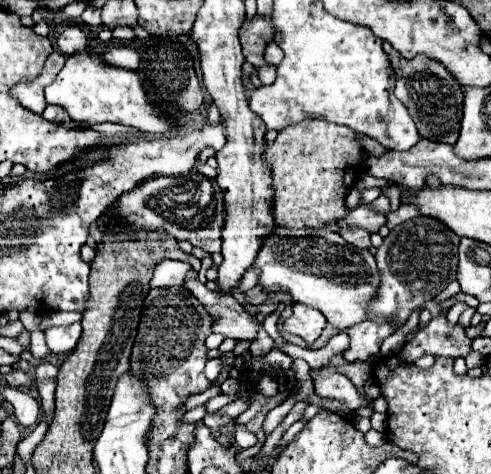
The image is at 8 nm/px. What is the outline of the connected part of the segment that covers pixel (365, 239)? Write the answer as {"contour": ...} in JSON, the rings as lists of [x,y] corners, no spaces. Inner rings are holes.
{"contour":[[[344,228],[340,230],[340,236],[344,240],[348,240],[352,246],[358,246],[358,248],[370,248],[372,242],[370,242],[370,234],[366,230],[354,230],[354,228]]]}

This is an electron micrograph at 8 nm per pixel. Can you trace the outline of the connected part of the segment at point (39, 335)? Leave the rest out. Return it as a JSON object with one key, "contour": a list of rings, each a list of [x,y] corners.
{"contour":[[[34,330],[34,332],[32,332],[30,352],[32,352],[32,356],[34,356],[34,358],[44,358],[44,360],[52,356],[52,352],[50,352],[50,350],[48,350],[48,346],[46,346],[44,332],[38,332],[38,330]]]}

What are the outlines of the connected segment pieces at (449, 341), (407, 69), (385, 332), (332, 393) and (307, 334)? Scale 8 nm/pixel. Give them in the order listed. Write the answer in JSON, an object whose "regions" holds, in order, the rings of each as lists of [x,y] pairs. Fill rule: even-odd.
{"regions":[[[[440,312],[438,318],[430,320],[424,330],[420,330],[412,342],[408,342],[400,358],[404,362],[414,362],[424,354],[432,356],[452,356],[452,358],[466,358],[470,352],[470,338],[464,334],[462,326],[452,326],[446,316]]],[[[390,56],[390,64],[396,70],[396,90],[400,94],[400,100],[408,108],[412,120],[416,122],[420,136],[428,140],[440,140],[444,144],[456,144],[464,106],[464,92],[456,78],[442,64],[426,56],[416,56],[414,60]]],[[[360,322],[348,330],[350,344],[344,350],[346,362],[368,362],[374,364],[380,358],[380,344],[386,336],[390,336],[394,330],[390,324],[378,324],[378,322]]],[[[318,368],[318,370],[310,370],[310,376],[314,380],[316,392],[322,398],[332,398],[338,400],[342,404],[346,404],[352,412],[360,410],[366,406],[364,396],[356,390],[356,386],[342,374],[338,374],[334,368]]],[[[294,304],[292,316],[284,322],[284,330],[300,336],[306,344],[316,342],[324,328],[326,328],[324,314],[320,314],[314,308],[308,308],[304,304]]]]}

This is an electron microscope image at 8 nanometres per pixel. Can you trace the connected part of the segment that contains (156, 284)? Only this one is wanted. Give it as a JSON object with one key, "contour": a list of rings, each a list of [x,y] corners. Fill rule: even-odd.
{"contour":[[[162,260],[154,266],[154,274],[150,280],[152,288],[168,288],[168,286],[184,286],[184,276],[190,272],[190,264],[176,260]]]}

